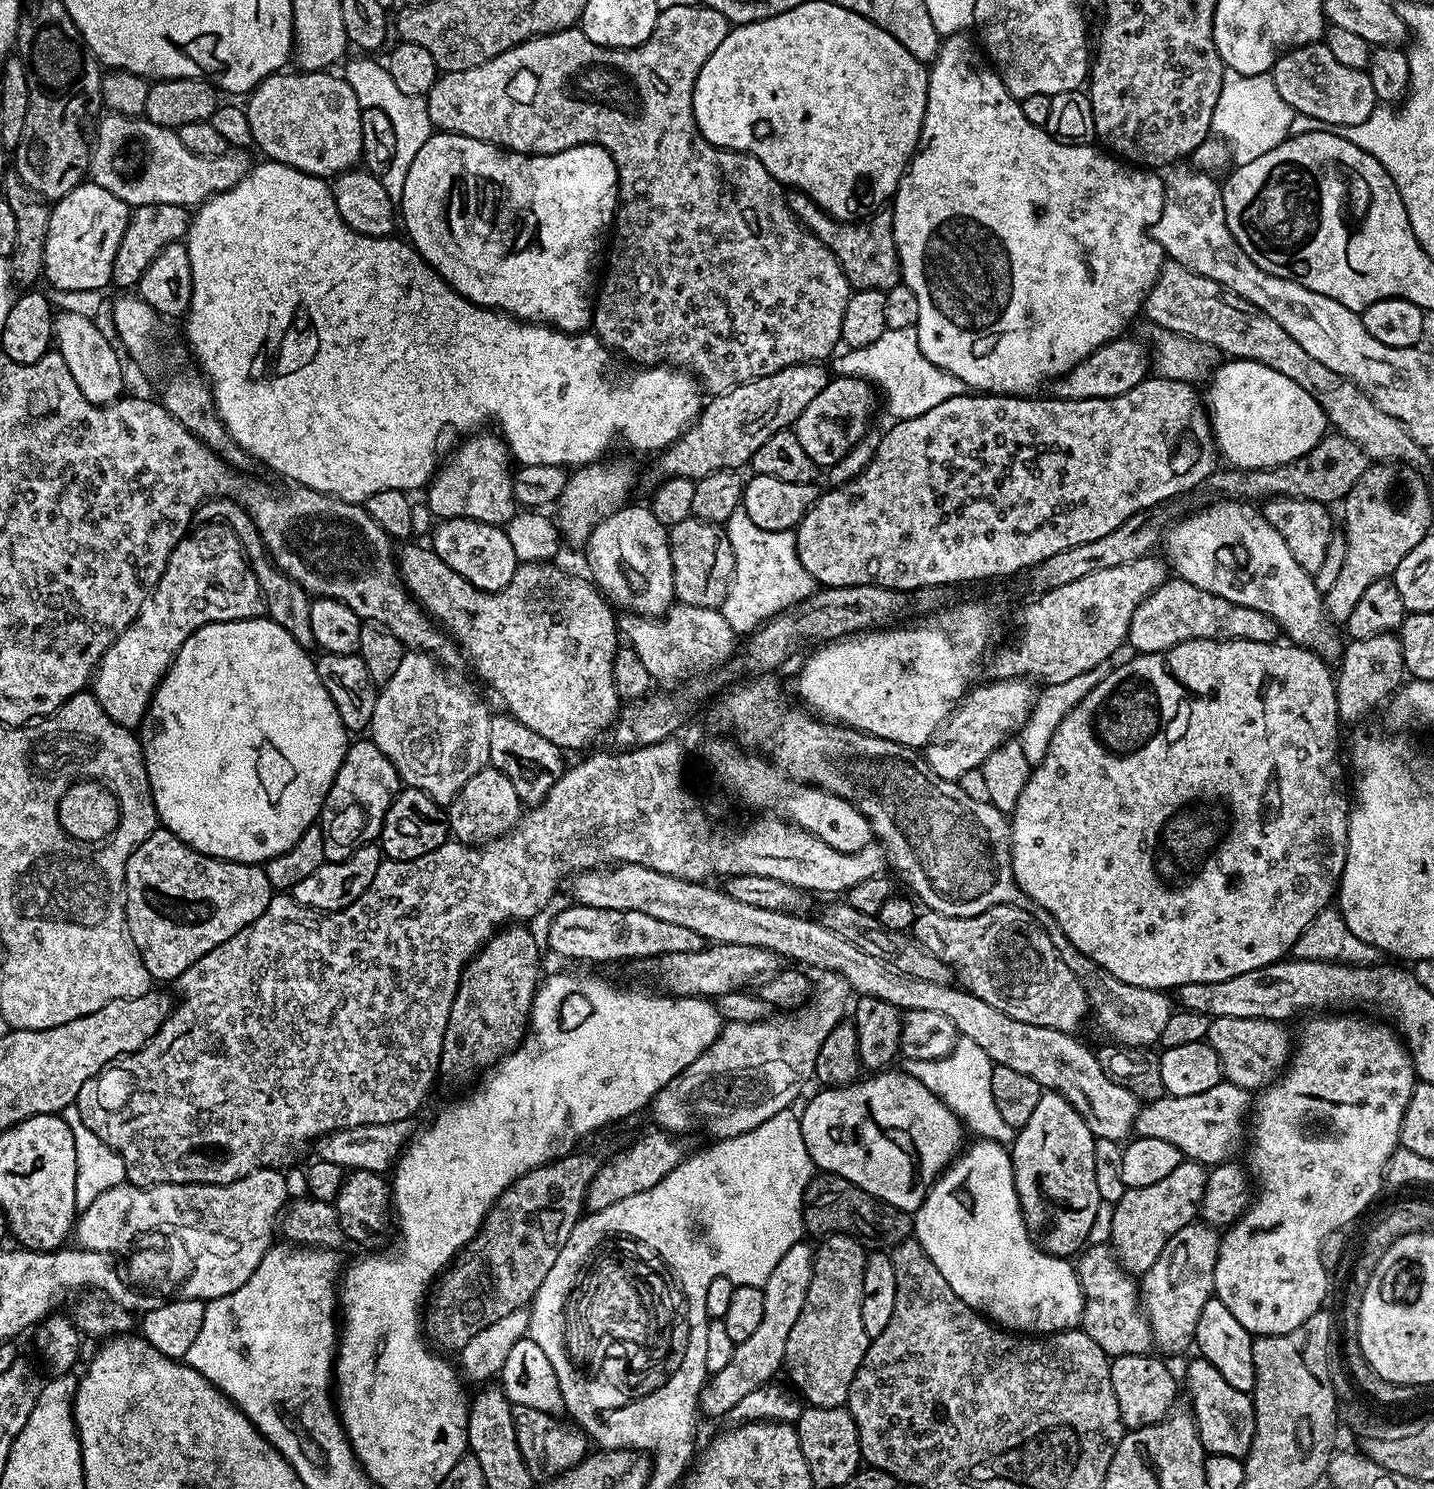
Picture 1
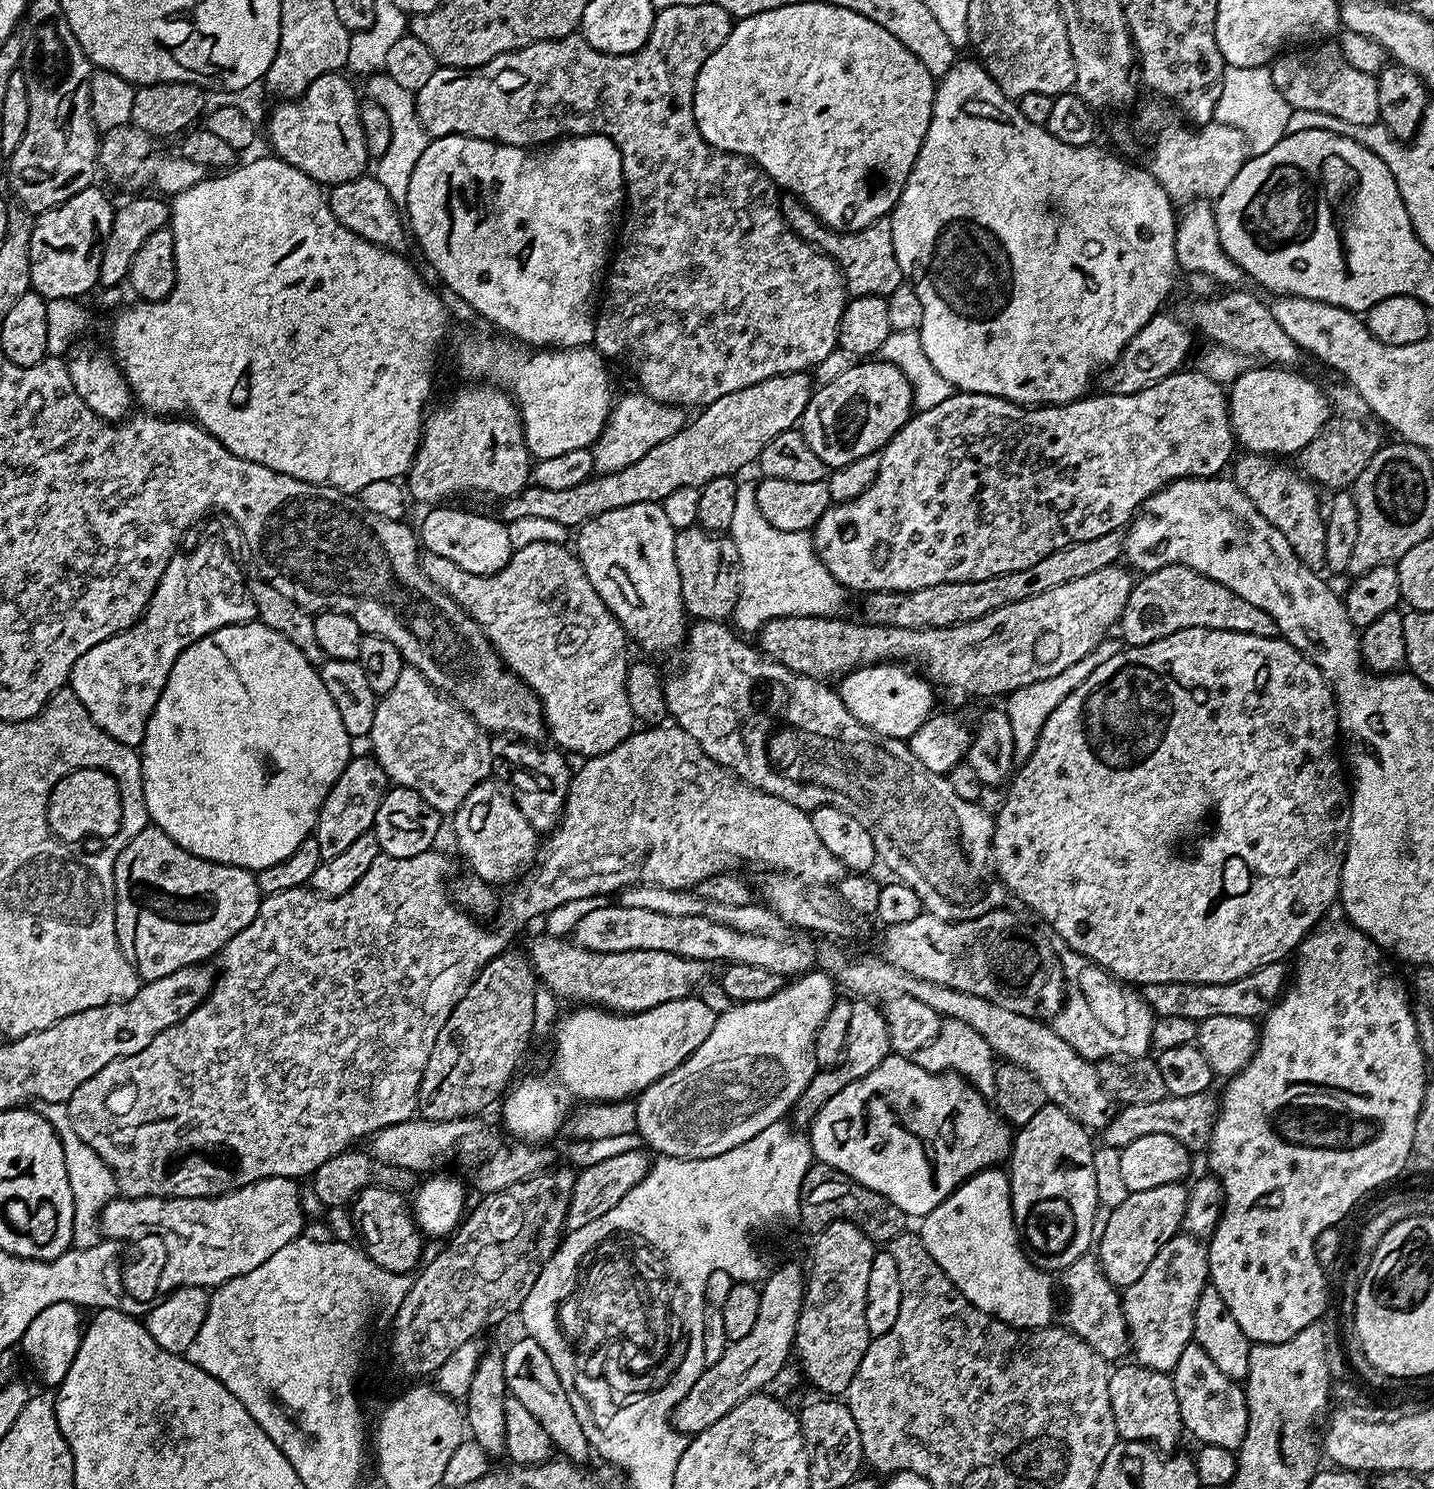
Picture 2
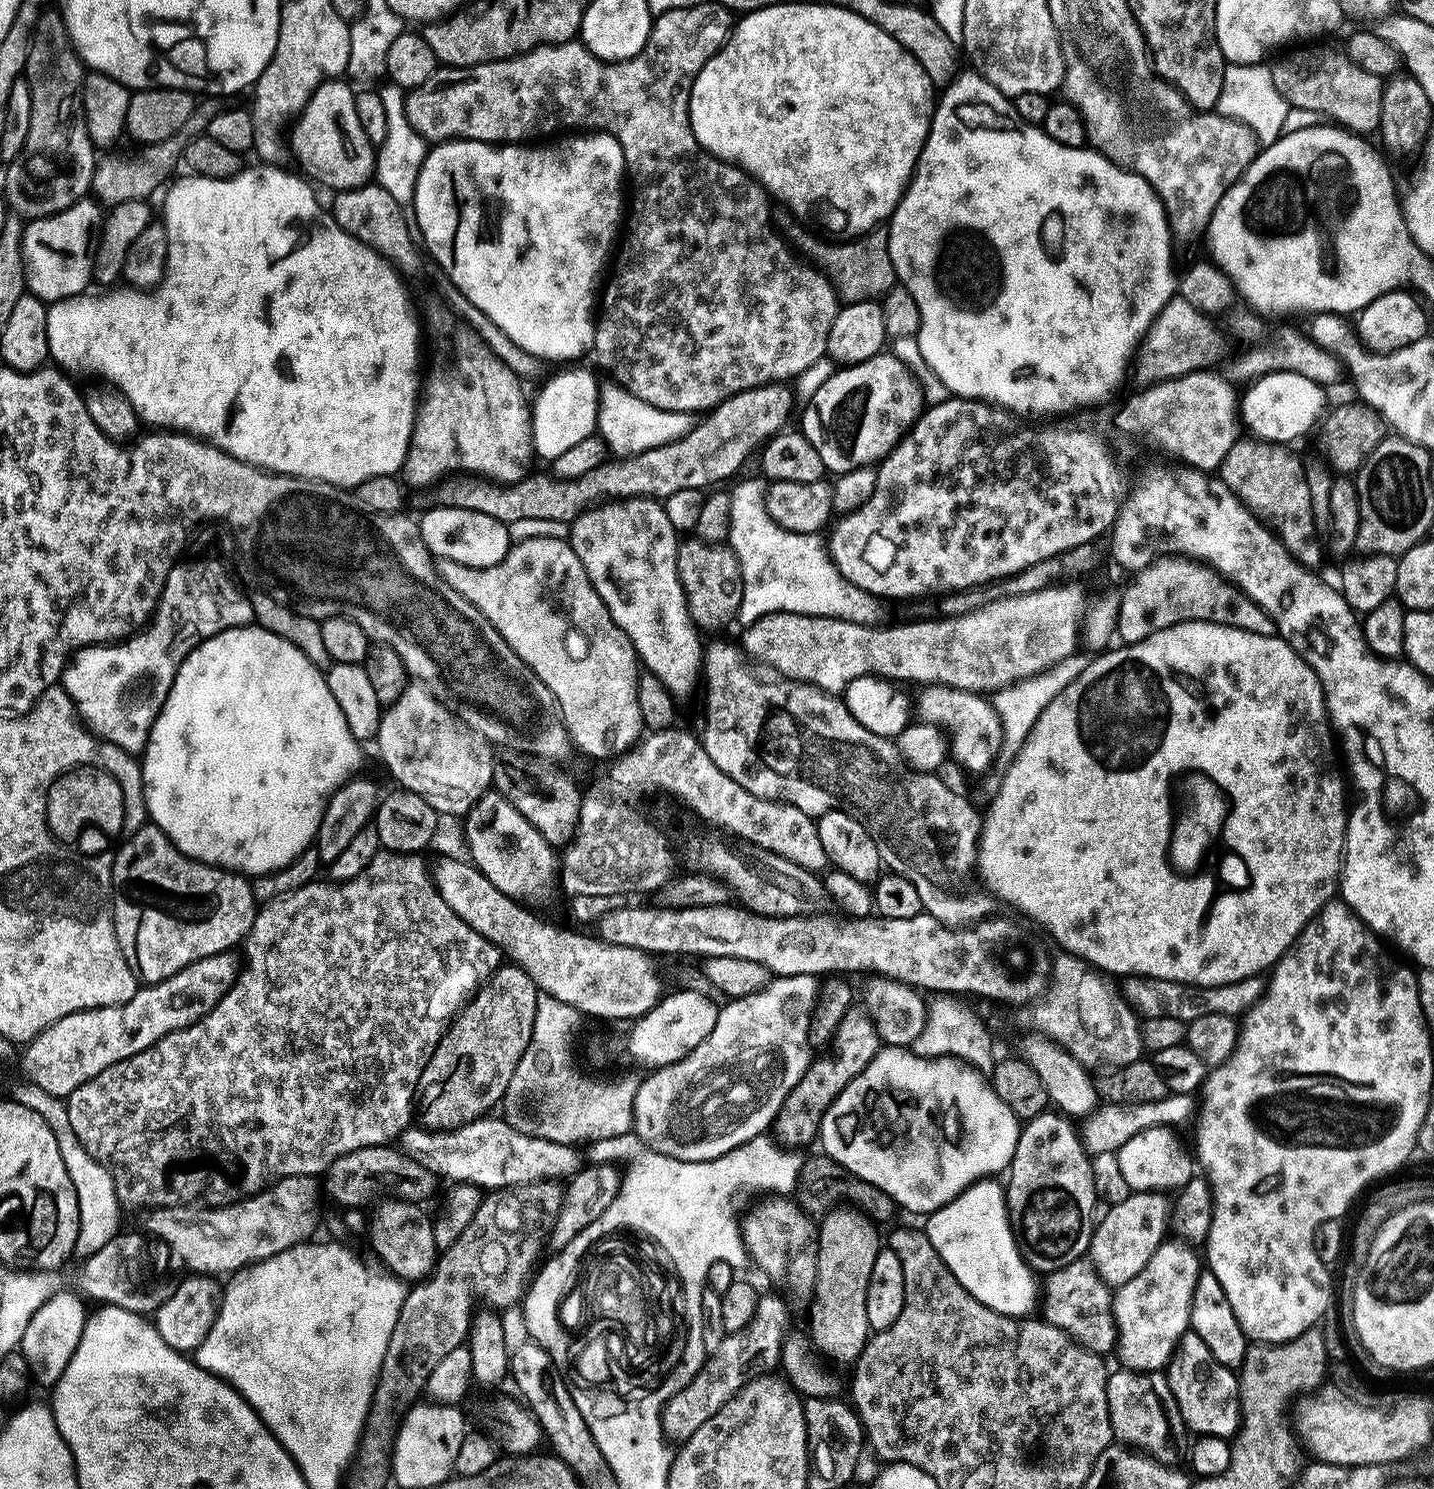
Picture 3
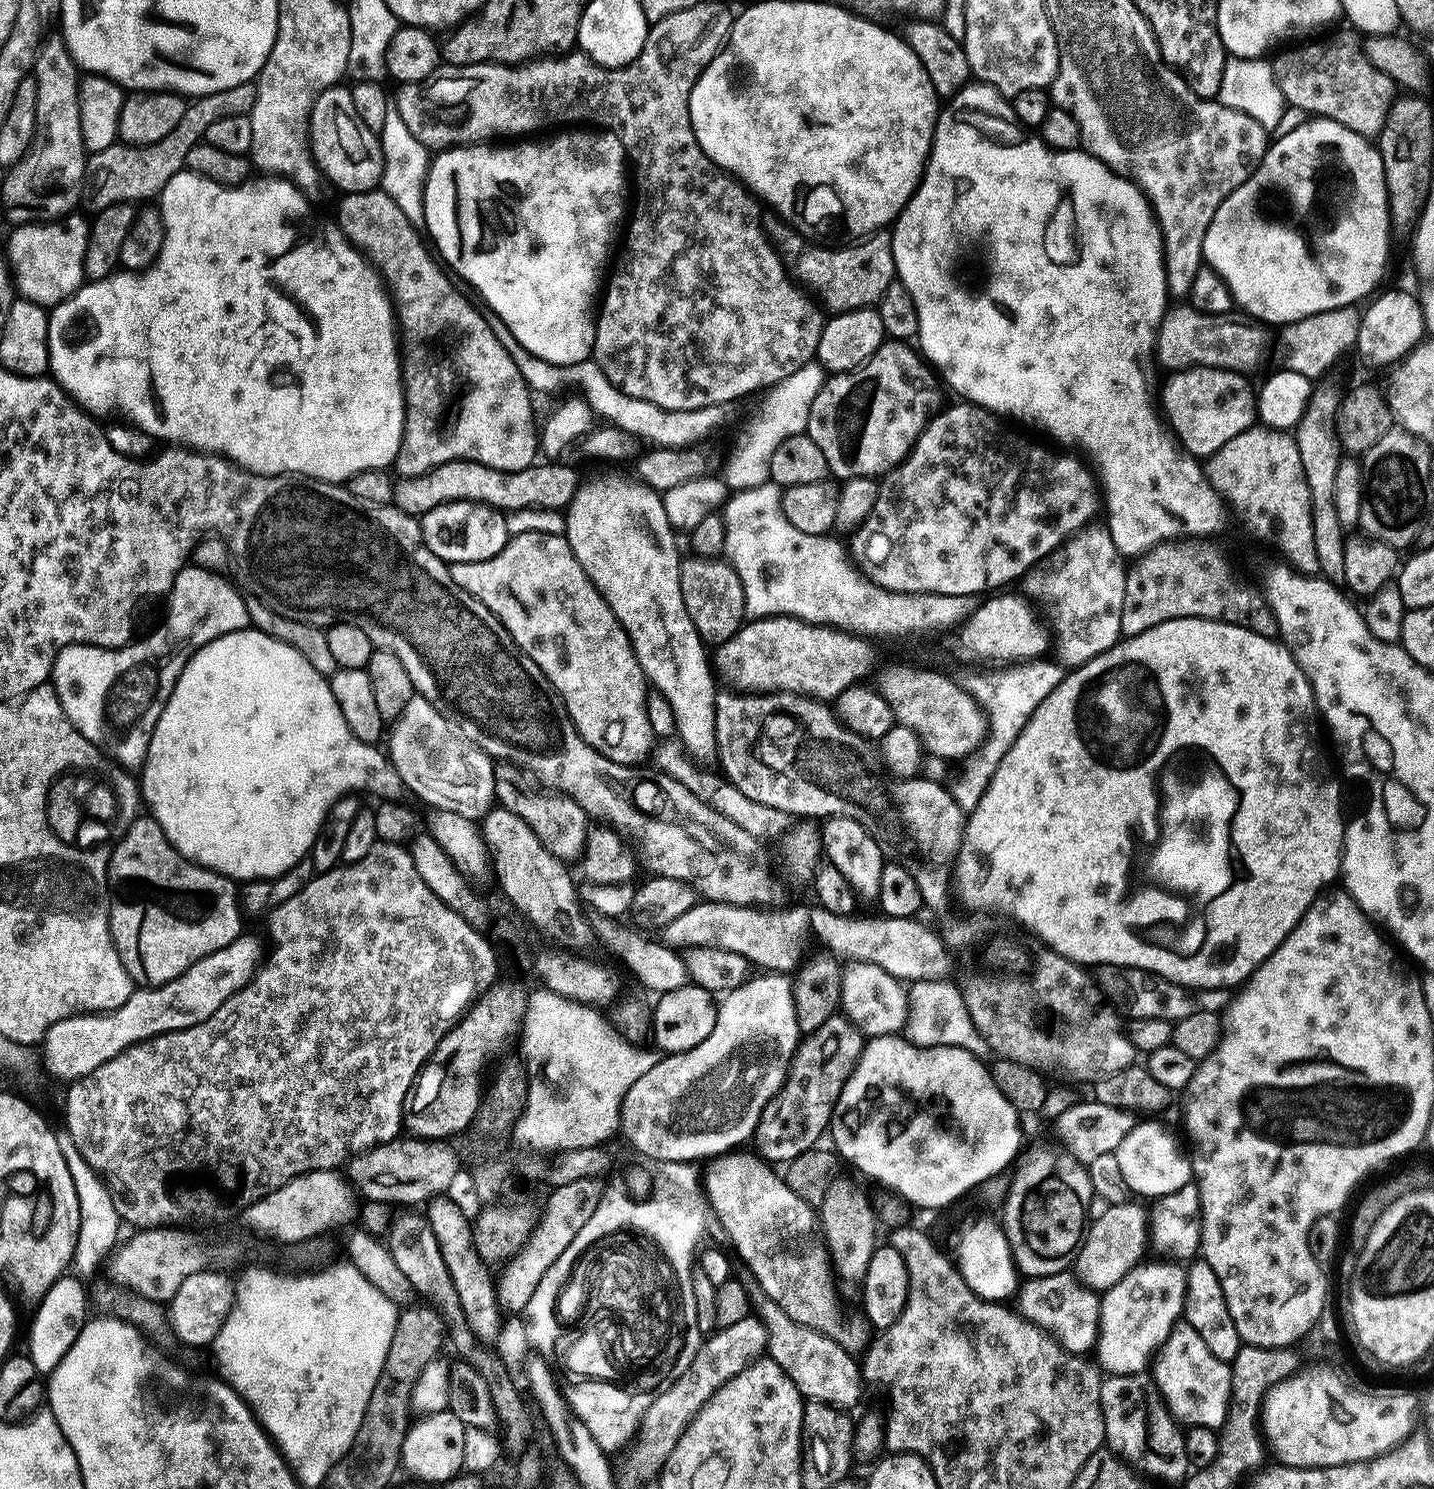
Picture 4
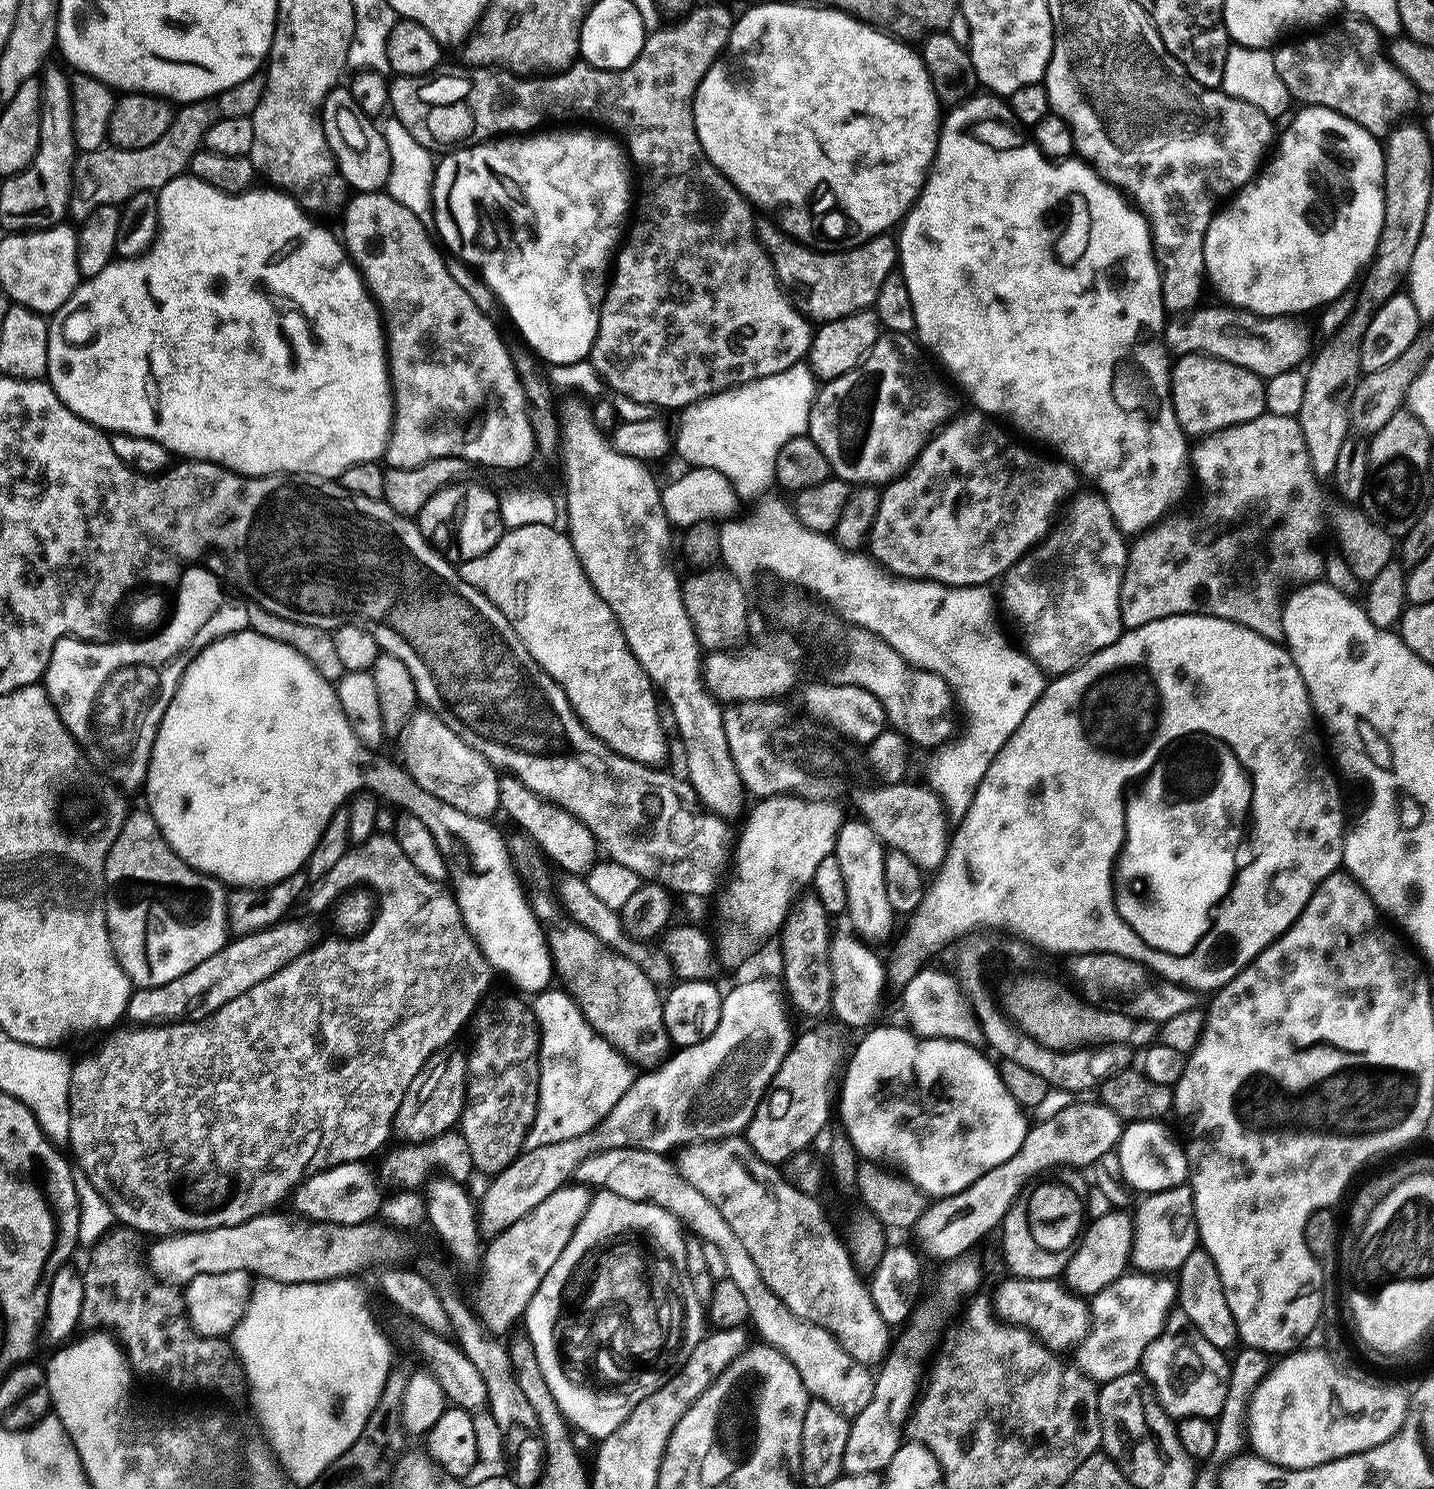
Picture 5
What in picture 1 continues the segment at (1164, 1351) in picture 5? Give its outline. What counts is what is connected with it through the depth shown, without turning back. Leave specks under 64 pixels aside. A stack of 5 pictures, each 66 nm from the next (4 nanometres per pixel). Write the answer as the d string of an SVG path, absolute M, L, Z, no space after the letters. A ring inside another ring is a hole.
M1195 1358L1188 1364L1184 1372L1184 1380L1188 1383L1188 1396L1192 1399L1190 1415L1196 1422L1200 1441L1208 1454L1230 1454L1245 1457L1250 1450L1250 1442L1254 1438L1254 1406L1251 1395L1242 1390L1234 1390L1210 1362Z

